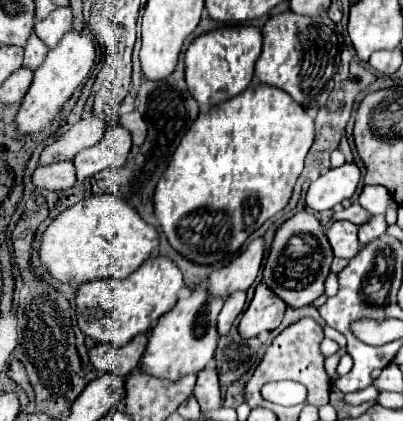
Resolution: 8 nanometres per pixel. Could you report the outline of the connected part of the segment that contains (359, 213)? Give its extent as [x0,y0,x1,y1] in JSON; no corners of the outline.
[334,203,372,225]

